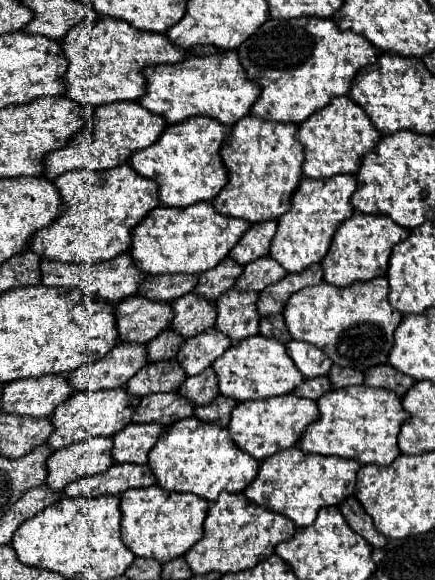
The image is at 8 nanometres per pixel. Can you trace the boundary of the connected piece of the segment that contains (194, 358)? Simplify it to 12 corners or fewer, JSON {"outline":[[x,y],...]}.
{"outline":[[209,329],[187,339],[177,361],[187,375],[199,375],[233,341]]}

